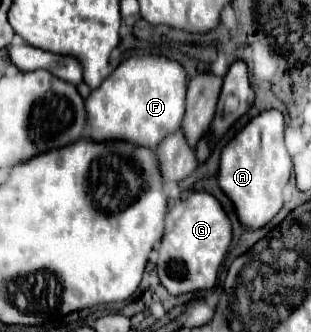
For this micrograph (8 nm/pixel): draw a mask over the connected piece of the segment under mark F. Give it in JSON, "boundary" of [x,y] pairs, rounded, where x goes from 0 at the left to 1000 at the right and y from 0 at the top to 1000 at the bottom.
{"boundary":[[[424,166],[399,178],[354,232],[328,244],[315,268],[289,280],[277,298],[277,334],[289,346],[289,413],[296,419],[418,419],[431,437],[463,437],[482,449],[502,449],[502,437],[547,407],[547,395],[566,395],[585,377],[592,334],[598,334],[598,262],[605,262],[605,226],[598,202],[547,178],[534,166]]]}

